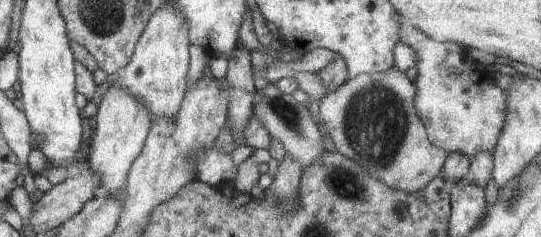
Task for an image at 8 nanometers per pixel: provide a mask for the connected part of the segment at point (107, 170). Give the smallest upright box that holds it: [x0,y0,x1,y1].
[85,84,150,196]

